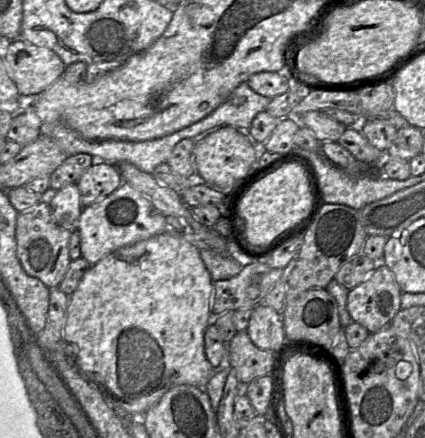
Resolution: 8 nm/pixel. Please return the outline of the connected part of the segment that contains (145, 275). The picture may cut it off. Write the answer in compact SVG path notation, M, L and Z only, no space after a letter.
M163 233L120 248L92 265L81 279L76 290L69 295L63 339L75 346L77 351L76 365L79 371L98 388L107 403L117 413L142 416L175 386L191 385L204 389L217 370L207 360L204 349L204 333L209 324L212 323L212 293L213 281L201 259L200 250L179 234Z

